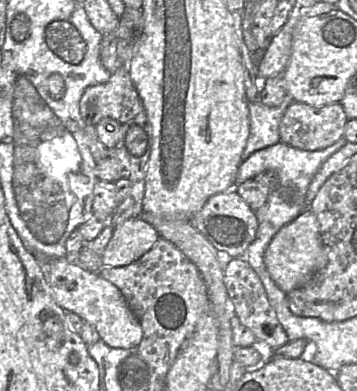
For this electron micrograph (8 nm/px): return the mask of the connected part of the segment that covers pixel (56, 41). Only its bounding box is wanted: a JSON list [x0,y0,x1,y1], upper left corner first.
[45,20,87,64]

